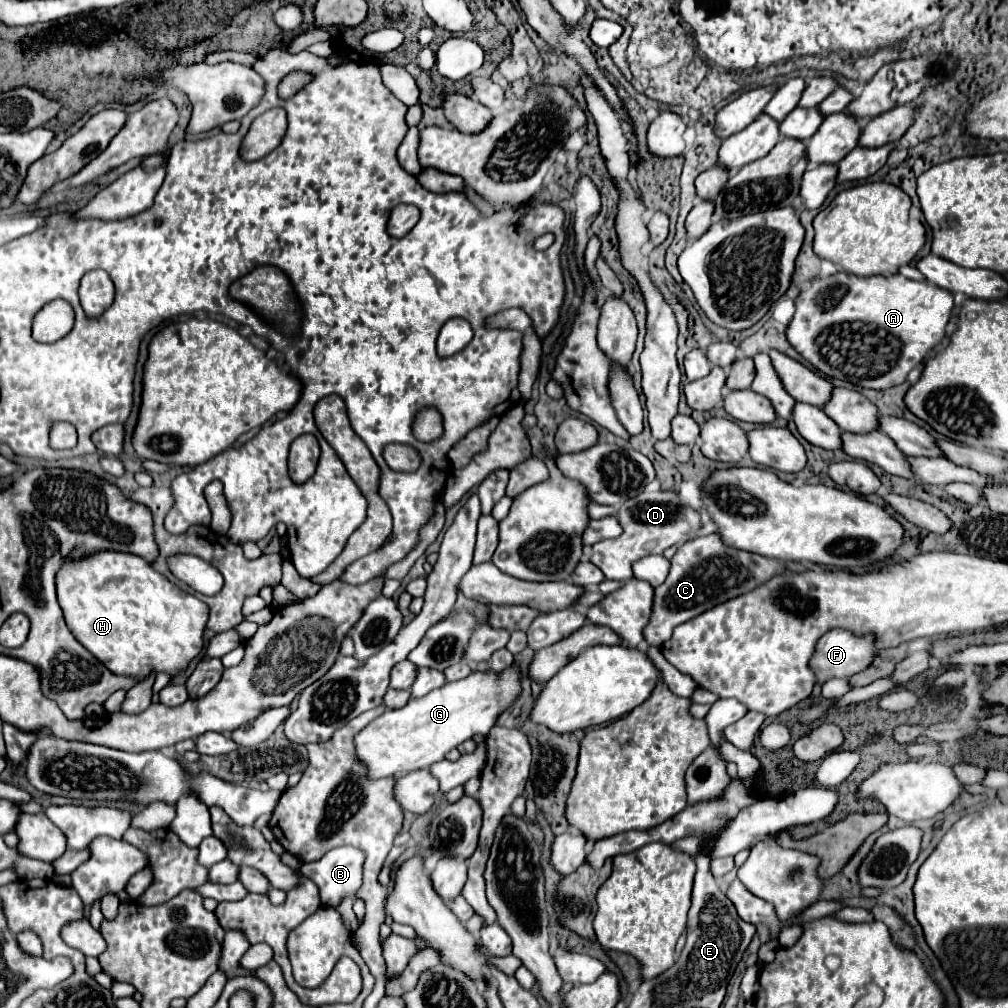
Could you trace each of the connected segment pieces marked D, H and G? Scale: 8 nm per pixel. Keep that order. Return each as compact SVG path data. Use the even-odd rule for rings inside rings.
M673 489L667 491L645 491L639 497L625 501L619 511L619 523L623 525L623 535L617 539L605 539L593 545L591 563L595 563L607 579L627 581L631 577L631 565L647 555L659 555L671 545L679 545L691 539L695 531L701 527L701 513L693 507L681 505L679 495ZM629 507L629 517L627 517Z
M103 551L95 557L73 561L57 575L57 597L67 625L75 633L77 641L115 675L143 681L151 673L167 673L173 679L183 673L189 663L203 651L203 631L209 619L207 605L167 581L161 573L151 569L143 557Z
M517 663L509 665L501 673L495 673L493 669L487 671L473 671L469 677L445 683L443 687L427 693L425 697L419 699L409 699L409 703L401 709L387 709L381 717L371 721L363 731L357 733L355 737L355 747L359 753L359 759L367 765L369 777L371 779L381 779L381 777L391 777L391 775L403 775L407 771L415 769L427 769L437 761L443 761L445 753L455 749L459 743L475 737L475 735L485 735L519 697L521 697L521 679L523 673Z

